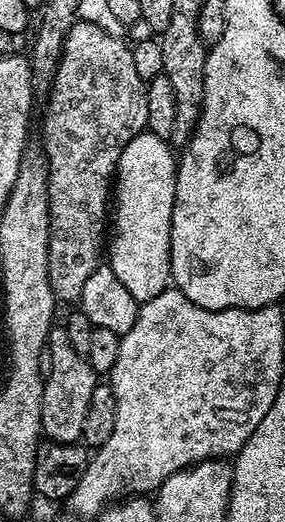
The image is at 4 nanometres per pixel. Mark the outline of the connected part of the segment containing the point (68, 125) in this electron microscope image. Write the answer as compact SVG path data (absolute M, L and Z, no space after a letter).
M75 21L72 29L68 29L66 40L62 46L62 60L54 74L54 82L50 84L50 93L45 100L46 116L42 119L42 140L40 146L46 153L46 164L50 170L48 177L48 197L50 198L50 248L48 249L48 277L54 290L55 300L77 304L84 293L84 285L88 277L92 277L94 270L100 266L104 259L104 236L108 231L108 204L112 199L112 180L116 171L113 166L106 167L106 163L113 164L120 157L124 145L132 141L142 131L146 130L146 118L148 117L148 101L146 100L147 80L136 73L136 64L132 62L132 50L125 38L118 38L111 33L106 33L100 25L90 24L83 21Z

